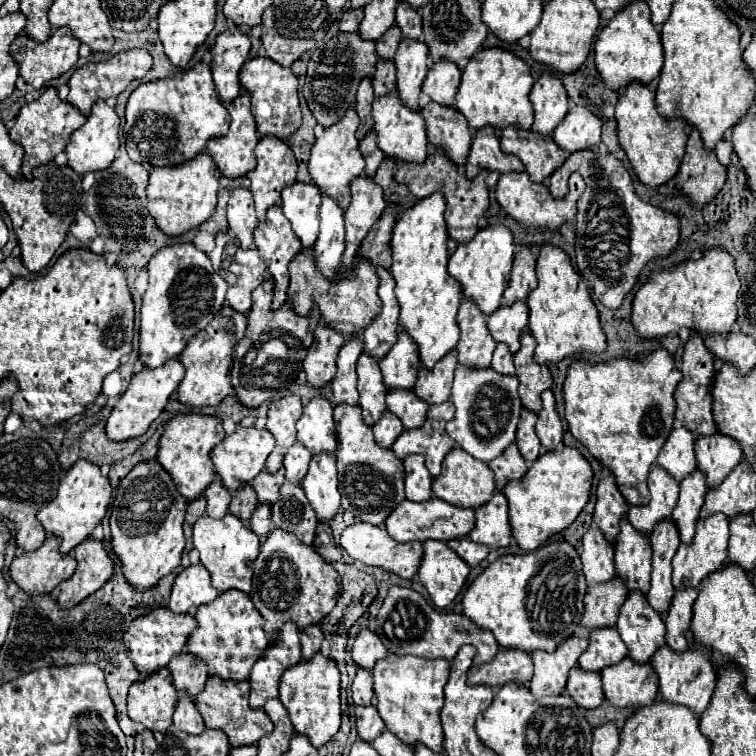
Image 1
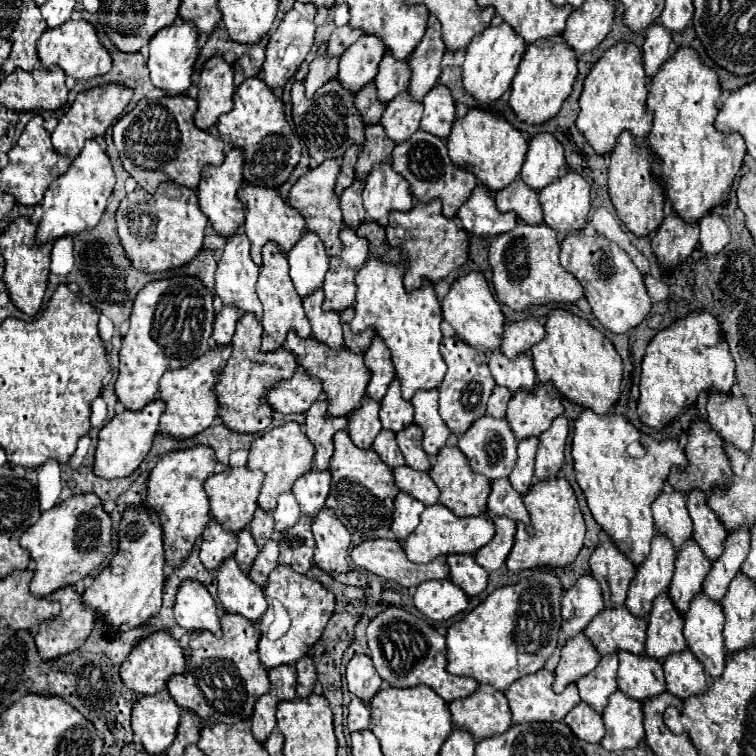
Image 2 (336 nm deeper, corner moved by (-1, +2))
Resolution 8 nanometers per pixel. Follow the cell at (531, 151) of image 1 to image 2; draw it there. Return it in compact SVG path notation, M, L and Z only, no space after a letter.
M518 177L504 189L496 191L494 199L500 211L514 211L520 219L534 225L534 223L540 223L544 215L538 195L540 193L536 189L528 189L528 185L524 185L524 181L520 181Z

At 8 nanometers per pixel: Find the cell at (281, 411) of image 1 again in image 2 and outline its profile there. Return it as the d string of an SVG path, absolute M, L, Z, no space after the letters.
M288 421L280 427L274 427L274 429L266 431L264 435L256 437L252 441L252 447L250 447L248 467L250 469L262 469L266 473L262 489L260 489L258 505L264 507L264 509L274 509L278 495L284 493L284 491L290 491L294 481L312 467L312 457L314 457L312 443L304 435L302 425L296 423L296 421Z

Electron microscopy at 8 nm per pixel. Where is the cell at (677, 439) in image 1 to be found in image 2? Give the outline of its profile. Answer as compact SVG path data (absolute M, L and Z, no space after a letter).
M666 487L652 503L652 513L658 531L668 535L674 541L676 549L680 549L682 543L692 535L692 519L686 509L684 491Z

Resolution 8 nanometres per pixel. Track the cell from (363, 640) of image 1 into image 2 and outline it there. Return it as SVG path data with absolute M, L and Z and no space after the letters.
M354 655L346 667L346 681L348 681L348 689L364 699L366 703L380 691L382 687L382 679L376 673L372 659L368 655Z

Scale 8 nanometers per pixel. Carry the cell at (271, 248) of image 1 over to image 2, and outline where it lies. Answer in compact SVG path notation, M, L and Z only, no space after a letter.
M274 241L264 245L262 249L262 269L260 269L260 277L256 283L256 293L260 297L260 303L264 307L264 317L262 317L262 327L264 327L264 335L262 335L262 351L276 351L278 347L284 345L286 333L290 329L294 329L300 337L308 337L312 333L310 325L308 325L308 317L304 317L304 307L302 307L302 299L296 293L292 279L288 275L288 261L284 251L280 249L280 245L276 245Z

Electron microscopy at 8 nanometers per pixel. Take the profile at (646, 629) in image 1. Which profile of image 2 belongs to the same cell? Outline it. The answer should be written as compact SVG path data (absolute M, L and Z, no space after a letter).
M618 653L618 657L620 657L618 667L620 691L638 701L644 701L666 689L662 661L654 661L656 657L648 657L646 653L640 653L640 657L632 657L632 653Z

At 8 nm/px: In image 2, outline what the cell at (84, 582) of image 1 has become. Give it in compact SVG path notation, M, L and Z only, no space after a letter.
M76 587L56 589L56 593L52 593L52 599L60 601L62 613L54 621L40 625L34 637L42 659L54 659L78 649L90 635L92 623L96 619L94 609L84 605L82 595L76 591Z

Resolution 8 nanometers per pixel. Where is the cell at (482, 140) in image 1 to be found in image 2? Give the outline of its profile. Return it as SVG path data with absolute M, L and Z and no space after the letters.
M478 183L474 191L470 193L468 201L458 209L460 225L478 235L478 237L494 237L506 231L512 231L516 227L516 215L514 213L500 213L496 209L492 191Z

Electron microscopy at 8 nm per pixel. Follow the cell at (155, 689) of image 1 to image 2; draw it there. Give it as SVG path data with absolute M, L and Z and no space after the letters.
M168 691L140 697L132 705L132 729L148 753L164 753L174 737L182 709L168 697Z

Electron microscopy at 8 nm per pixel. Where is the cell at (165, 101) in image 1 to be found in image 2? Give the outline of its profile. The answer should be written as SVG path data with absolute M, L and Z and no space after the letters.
M162 95L156 101L142 99L114 125L114 145L122 165L144 191L154 193L158 183L168 179L194 189L204 165L220 165L220 161L224 161L224 143L210 131L194 125L196 103L198 101L188 95Z

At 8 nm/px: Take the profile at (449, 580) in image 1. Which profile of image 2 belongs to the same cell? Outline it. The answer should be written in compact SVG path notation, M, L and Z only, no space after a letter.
M434 579L416 587L414 605L428 619L446 621L468 607L468 595L450 579Z

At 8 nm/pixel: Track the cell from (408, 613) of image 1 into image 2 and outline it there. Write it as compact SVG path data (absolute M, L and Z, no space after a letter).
M388 607L384 613L378 613L370 621L368 649L376 671L390 687L404 689L424 683L434 689L446 703L468 697L478 689L478 681L474 681L474 677L458 677L446 671L446 637L440 635L428 621L412 615L402 607Z

